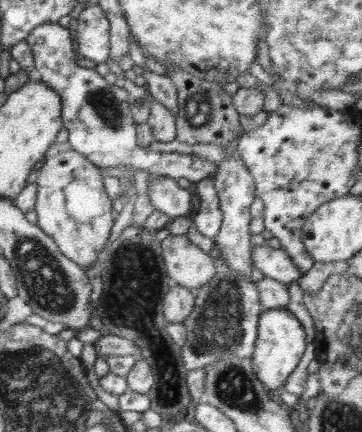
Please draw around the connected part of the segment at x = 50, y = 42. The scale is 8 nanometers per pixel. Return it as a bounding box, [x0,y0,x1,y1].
[25,22,215,183]

